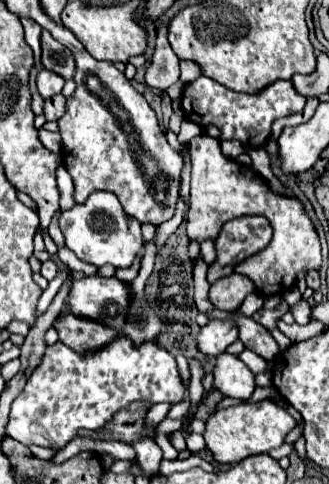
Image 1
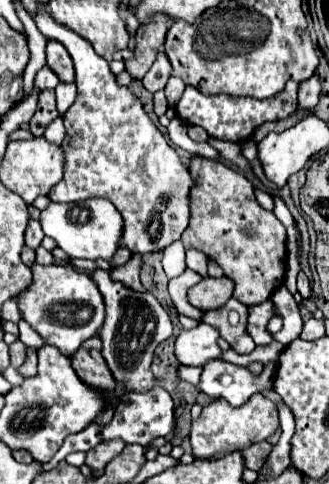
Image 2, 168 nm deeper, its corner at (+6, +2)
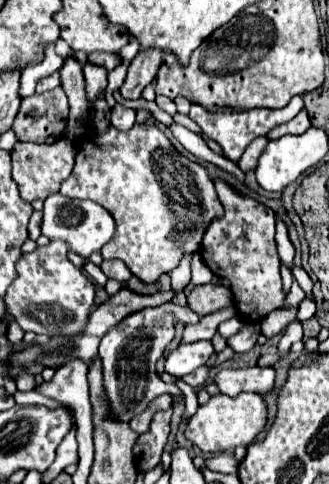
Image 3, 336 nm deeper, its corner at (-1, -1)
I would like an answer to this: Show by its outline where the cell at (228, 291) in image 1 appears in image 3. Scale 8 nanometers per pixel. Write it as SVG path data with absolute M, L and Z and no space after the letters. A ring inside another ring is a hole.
M220 284L194 286L186 296L186 302L198 316L206 316L226 306L232 306L232 292L230 288L224 288Z

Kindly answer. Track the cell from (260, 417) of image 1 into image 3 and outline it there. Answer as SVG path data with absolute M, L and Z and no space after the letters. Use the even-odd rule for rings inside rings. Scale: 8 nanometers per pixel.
M216 394L206 404L198 406L198 412L190 418L186 426L186 438L198 446L204 454L234 450L236 446L248 446L258 432L264 430L266 424L266 402L260 394L240 394L240 396L224 396Z

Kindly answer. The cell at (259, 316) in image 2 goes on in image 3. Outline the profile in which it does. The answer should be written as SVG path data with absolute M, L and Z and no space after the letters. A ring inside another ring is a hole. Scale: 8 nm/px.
M252 322L250 324L244 324L238 334L234 334L234 336L228 338L228 346L234 352L238 352L238 354L240 352L248 352L248 350L252 350L256 346L258 334L260 334L260 324L258 322L256 324L252 324Z

